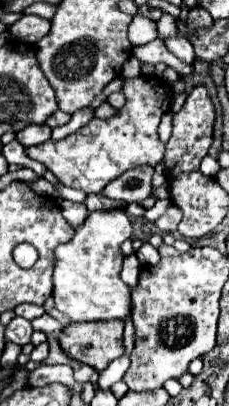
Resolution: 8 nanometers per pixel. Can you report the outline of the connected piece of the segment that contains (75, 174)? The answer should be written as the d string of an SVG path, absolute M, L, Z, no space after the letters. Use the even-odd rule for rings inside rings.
M137 76L125 80L123 94L127 102L117 116L107 120L93 118L79 132L59 142L47 140L45 144L31 146L27 148L27 154L33 160L39 160L47 170L51 170L61 184L71 186L75 190L83 190L87 194L99 194L111 180L115 180L131 168L143 164L155 166L163 158L165 150L165 146L157 138L157 126L161 122L161 116L169 110L173 90L161 78Z

